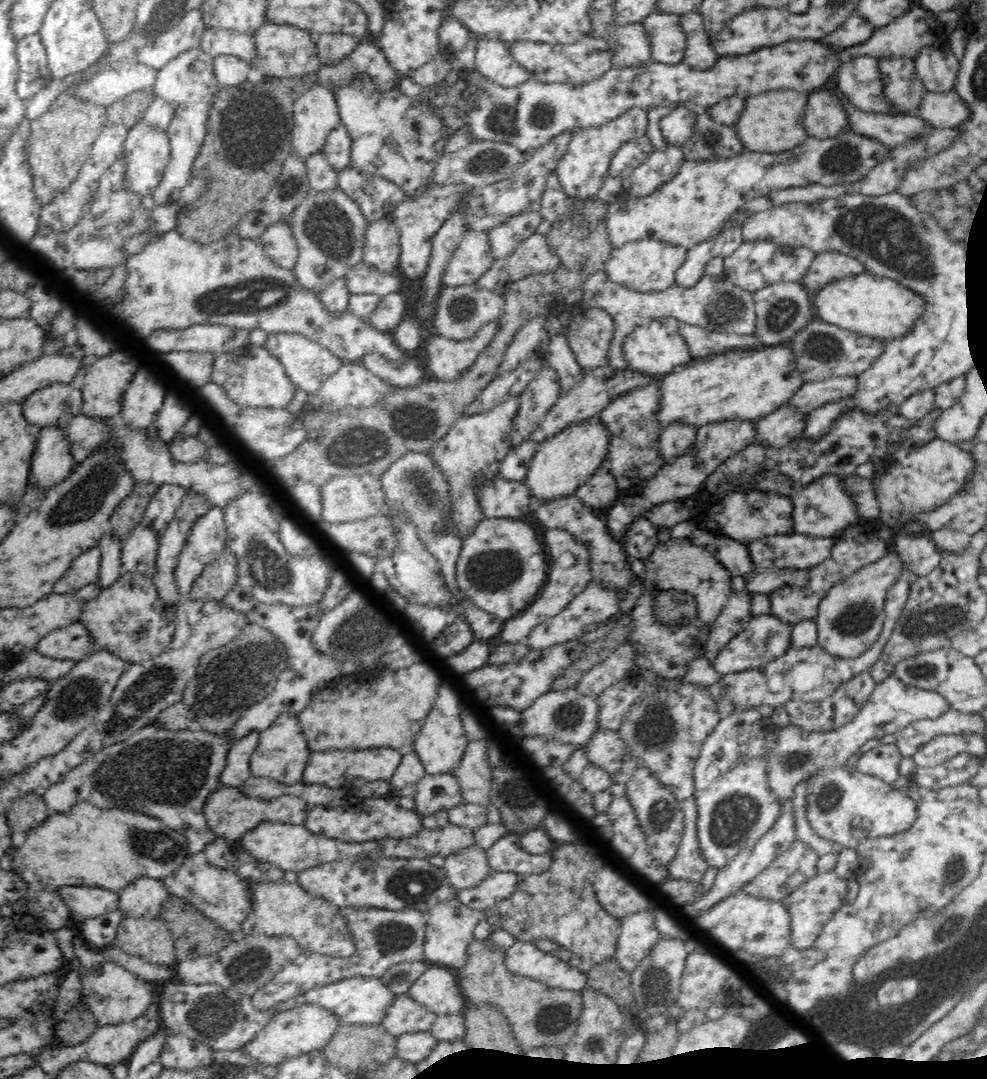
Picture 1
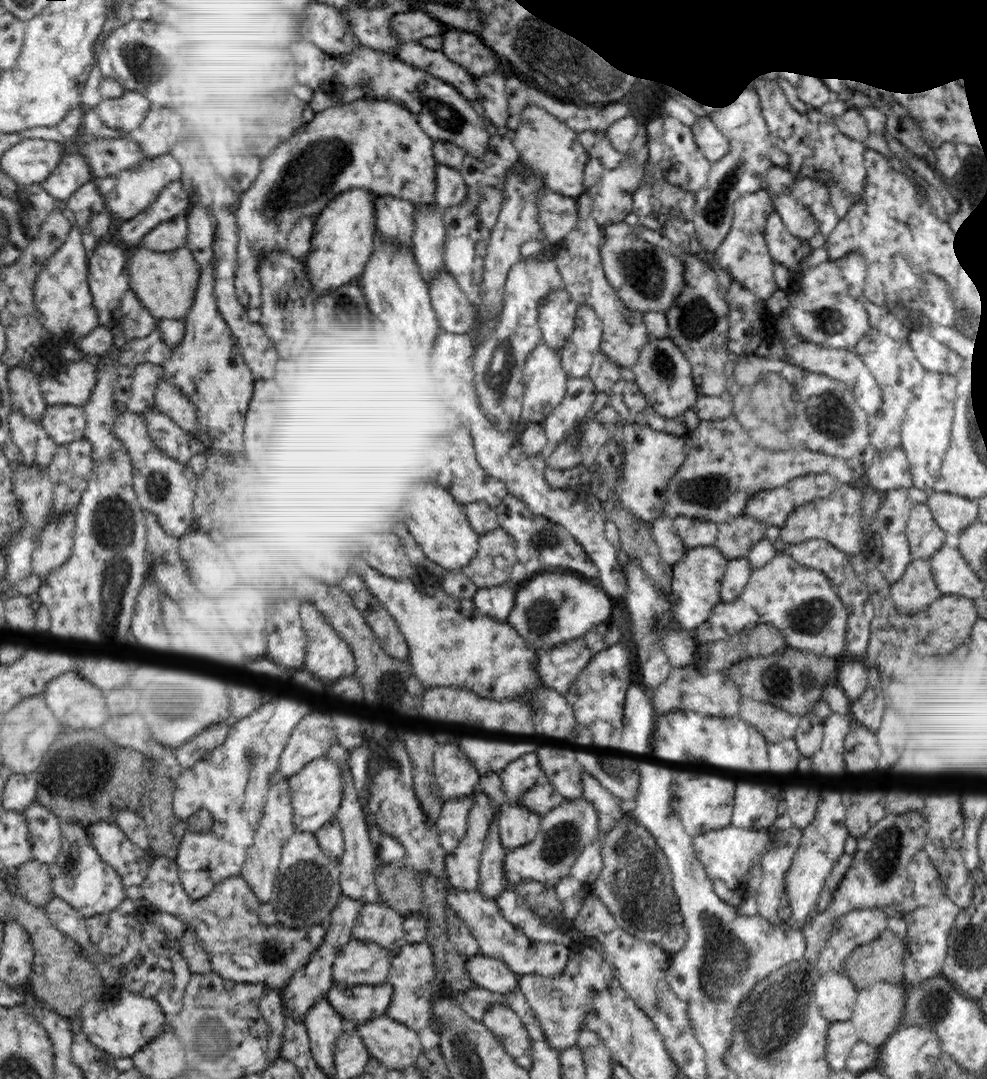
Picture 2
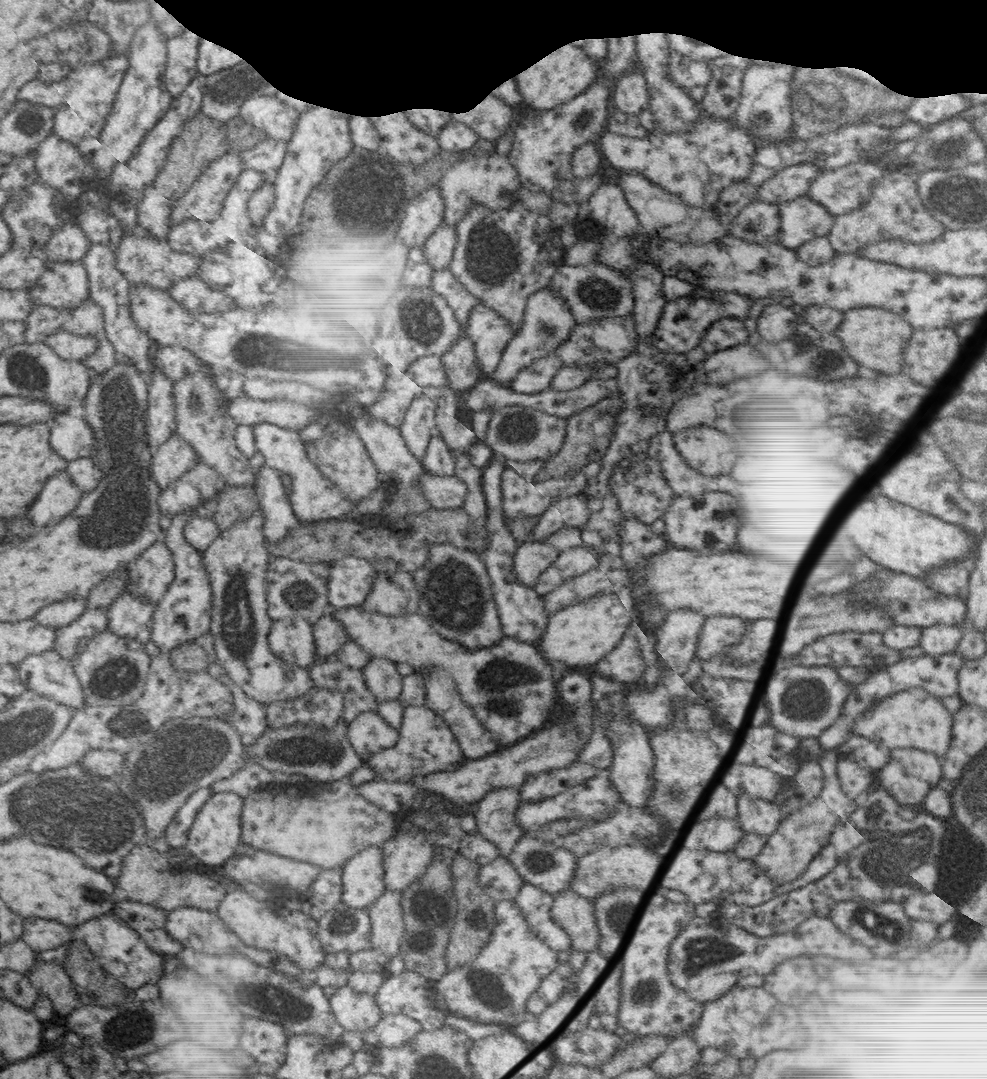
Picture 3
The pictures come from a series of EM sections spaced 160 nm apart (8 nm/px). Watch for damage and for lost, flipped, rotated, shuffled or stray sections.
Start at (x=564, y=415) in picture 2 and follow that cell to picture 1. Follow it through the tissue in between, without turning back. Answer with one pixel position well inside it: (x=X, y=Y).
(x=734, y=557)

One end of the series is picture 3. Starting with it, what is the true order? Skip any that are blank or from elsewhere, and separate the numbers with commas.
3, 1, 2

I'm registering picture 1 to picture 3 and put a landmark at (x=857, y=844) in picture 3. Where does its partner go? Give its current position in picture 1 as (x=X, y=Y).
(x=901, y=602)

